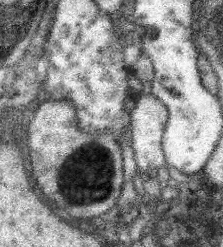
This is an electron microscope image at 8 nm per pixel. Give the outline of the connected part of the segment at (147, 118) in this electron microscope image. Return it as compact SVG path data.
M141 93L135 107L130 111L130 118L131 147L139 169L147 171L160 165L167 167L162 150L162 135L168 120L165 104L151 93Z

